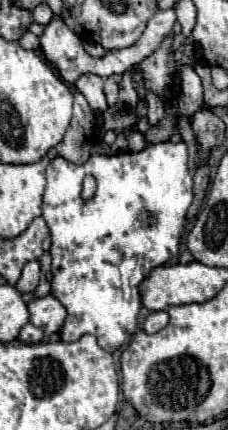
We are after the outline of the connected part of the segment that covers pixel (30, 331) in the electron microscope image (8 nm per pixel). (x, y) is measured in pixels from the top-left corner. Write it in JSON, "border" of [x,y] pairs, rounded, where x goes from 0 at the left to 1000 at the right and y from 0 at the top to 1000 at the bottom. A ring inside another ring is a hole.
{"border":[[[123,751],[123,756],[105,756],[96,760],[96,770],[88,770],[88,793],[105,793],[105,798],[175,798],[184,793],[184,784],[193,784],[193,770],[175,765],[175,760],[158,760],[158,756],[140,756],[140,751]]]}

